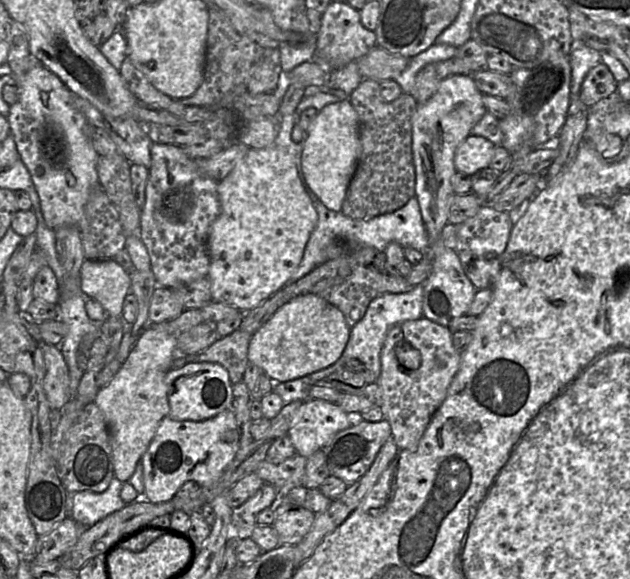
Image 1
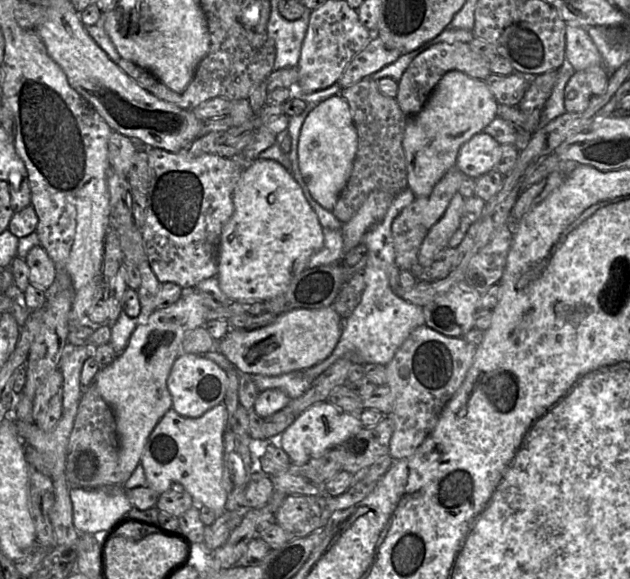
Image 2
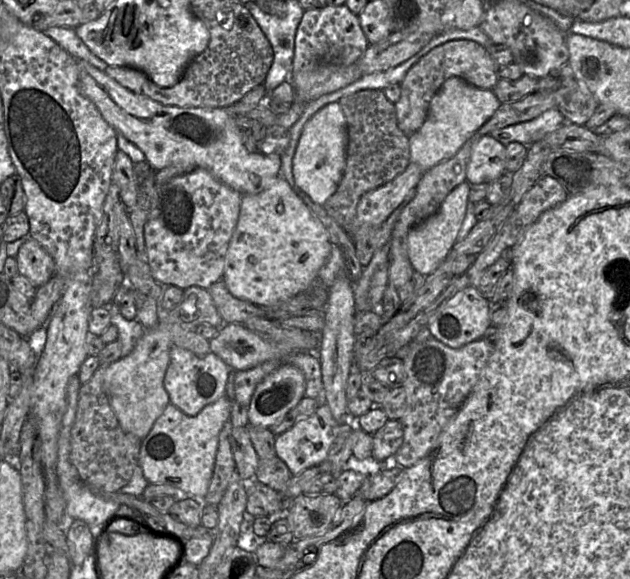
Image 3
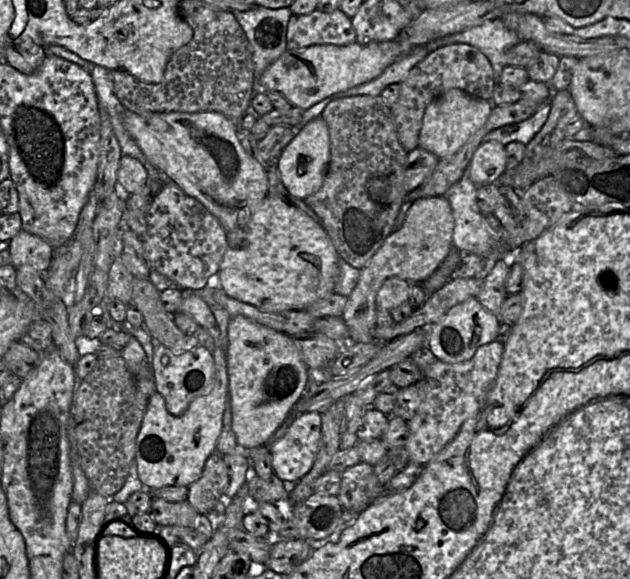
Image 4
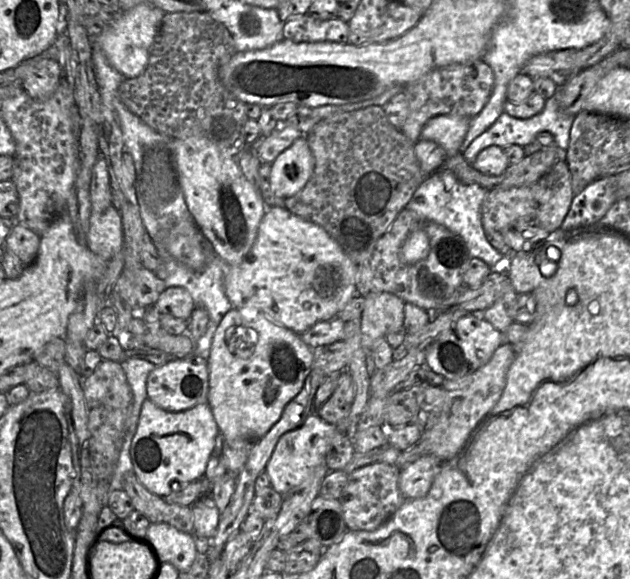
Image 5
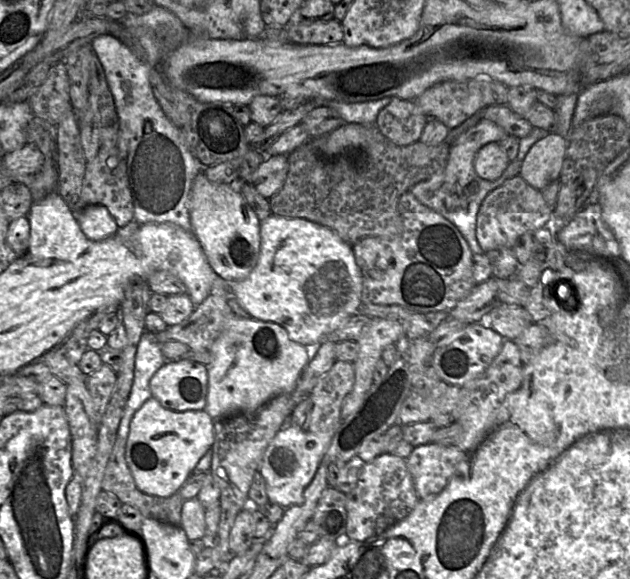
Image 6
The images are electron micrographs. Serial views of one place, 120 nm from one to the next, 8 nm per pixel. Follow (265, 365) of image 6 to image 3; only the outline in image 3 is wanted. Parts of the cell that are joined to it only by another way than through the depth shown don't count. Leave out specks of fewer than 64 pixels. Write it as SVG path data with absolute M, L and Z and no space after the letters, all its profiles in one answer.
M286 362L268 374L255 388L248 409L248 423L272 428L305 396L303 372Z

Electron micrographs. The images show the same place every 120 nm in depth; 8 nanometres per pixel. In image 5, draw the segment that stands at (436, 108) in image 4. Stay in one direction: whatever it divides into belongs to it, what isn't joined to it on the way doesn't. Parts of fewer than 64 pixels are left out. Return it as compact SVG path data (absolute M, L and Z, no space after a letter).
M434 116L423 126L421 139L437 143L445 150L446 156L460 153L459 149L467 134L470 120L461 116Z

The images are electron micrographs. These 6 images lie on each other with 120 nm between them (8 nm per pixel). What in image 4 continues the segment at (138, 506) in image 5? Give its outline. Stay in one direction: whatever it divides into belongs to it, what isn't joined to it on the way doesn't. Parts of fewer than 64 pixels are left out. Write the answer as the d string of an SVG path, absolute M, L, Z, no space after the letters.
M159 497L151 501L150 515L158 527L177 525L195 527L198 512L185 500L170 502Z

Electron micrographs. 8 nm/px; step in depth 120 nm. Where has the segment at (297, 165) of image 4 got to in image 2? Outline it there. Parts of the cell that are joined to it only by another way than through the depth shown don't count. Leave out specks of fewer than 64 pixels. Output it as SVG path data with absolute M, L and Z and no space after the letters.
M340 95L316 105L306 117L298 139L298 166L314 200L332 211L353 168L358 135L347 101Z

